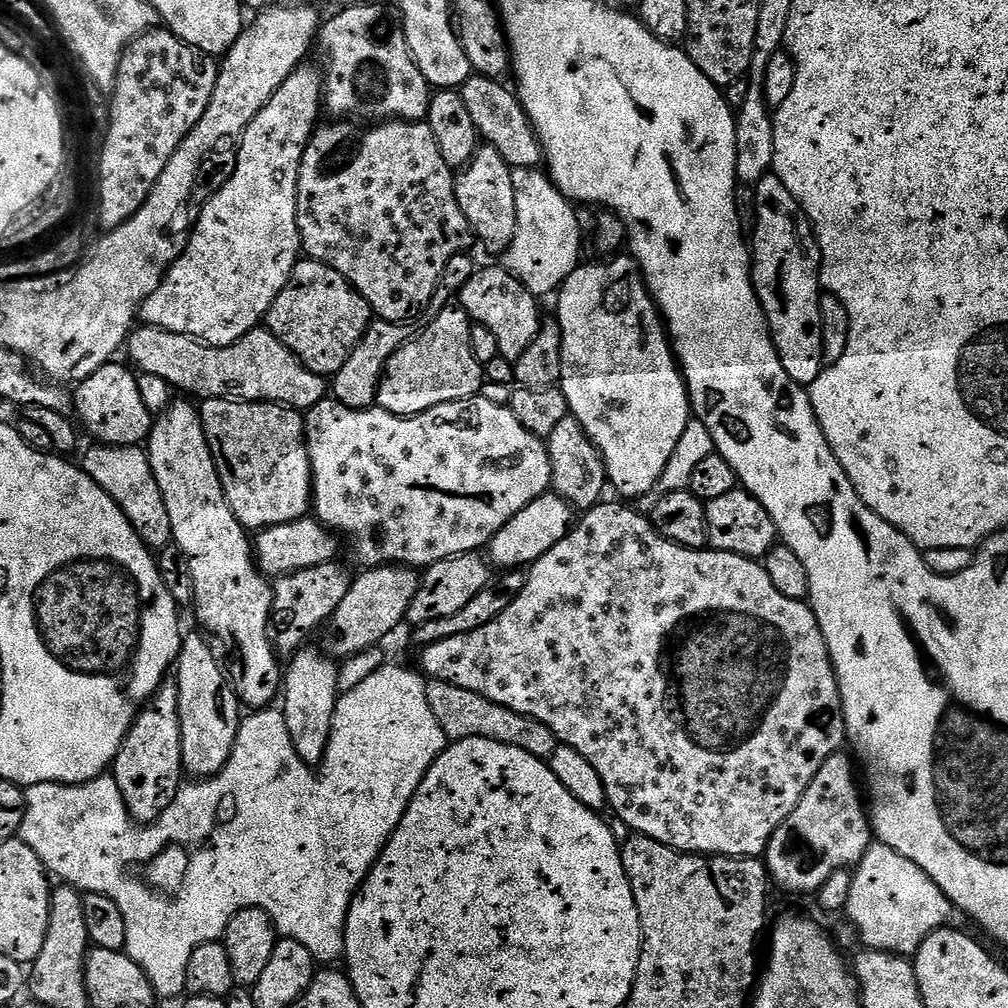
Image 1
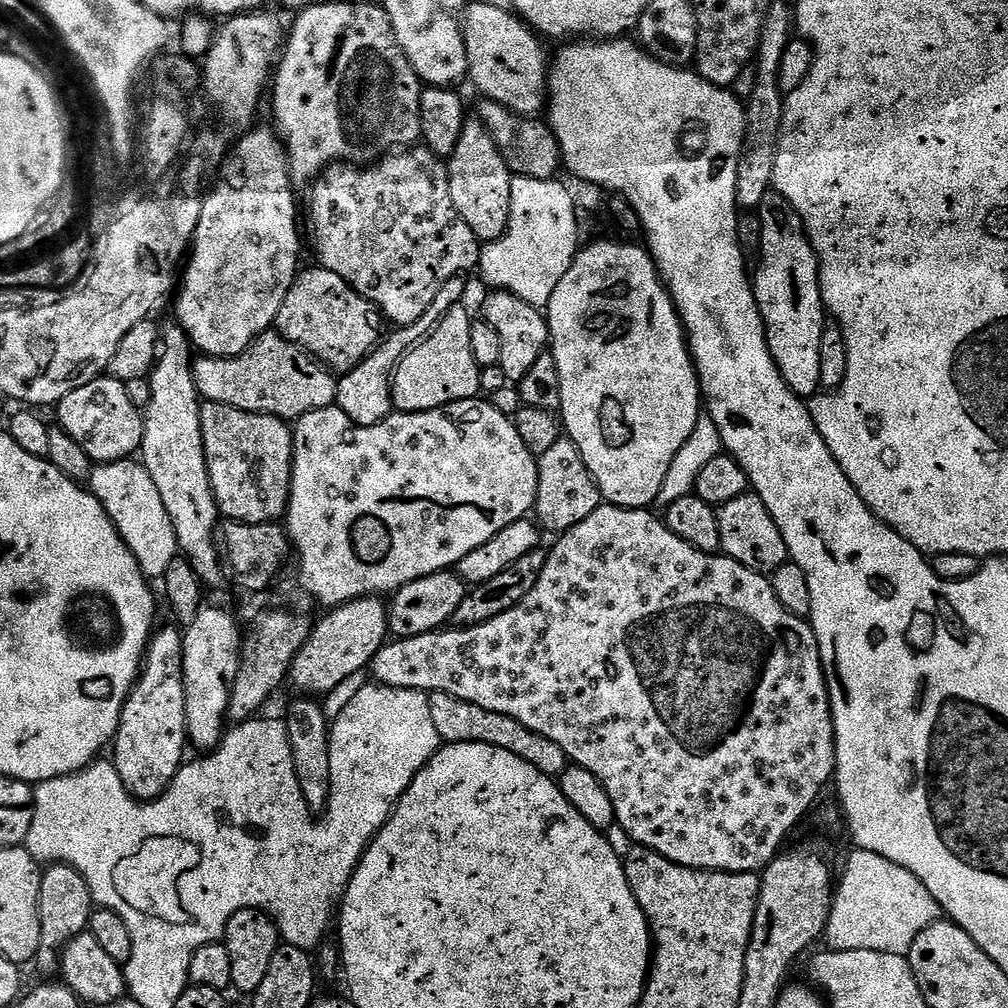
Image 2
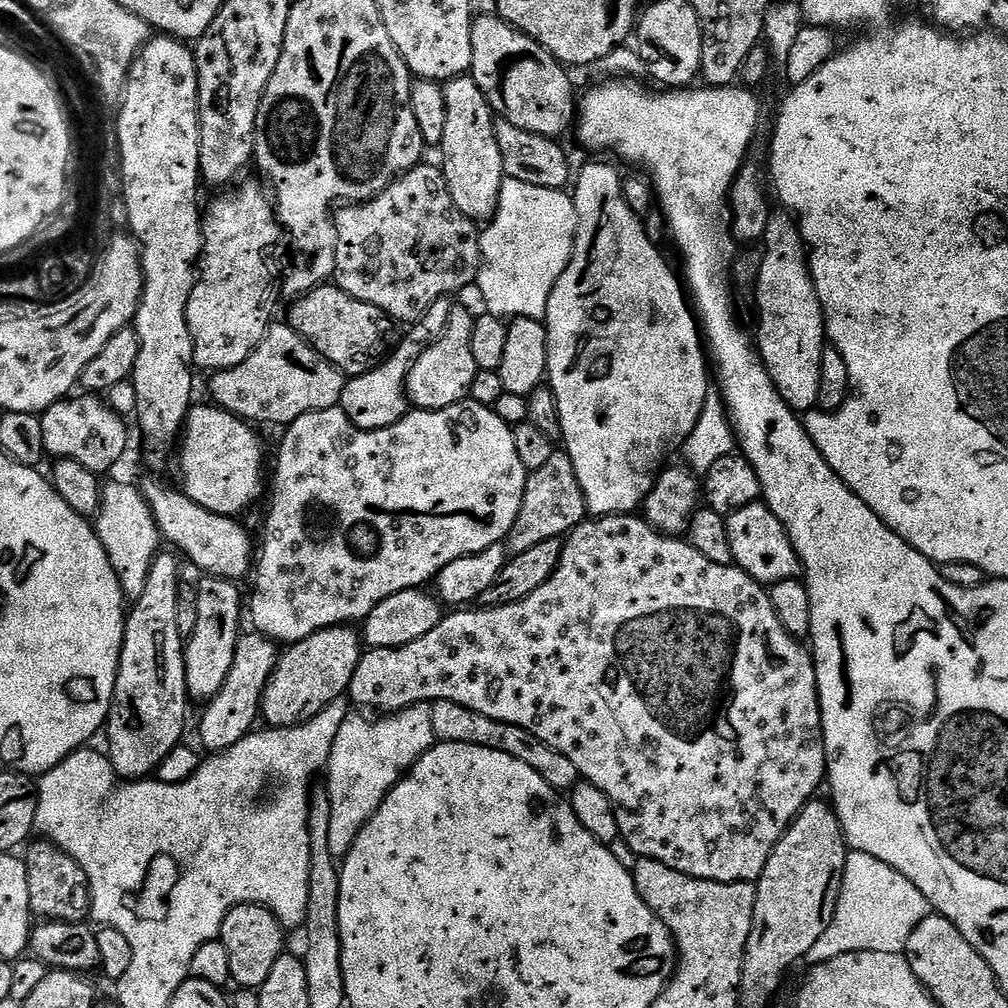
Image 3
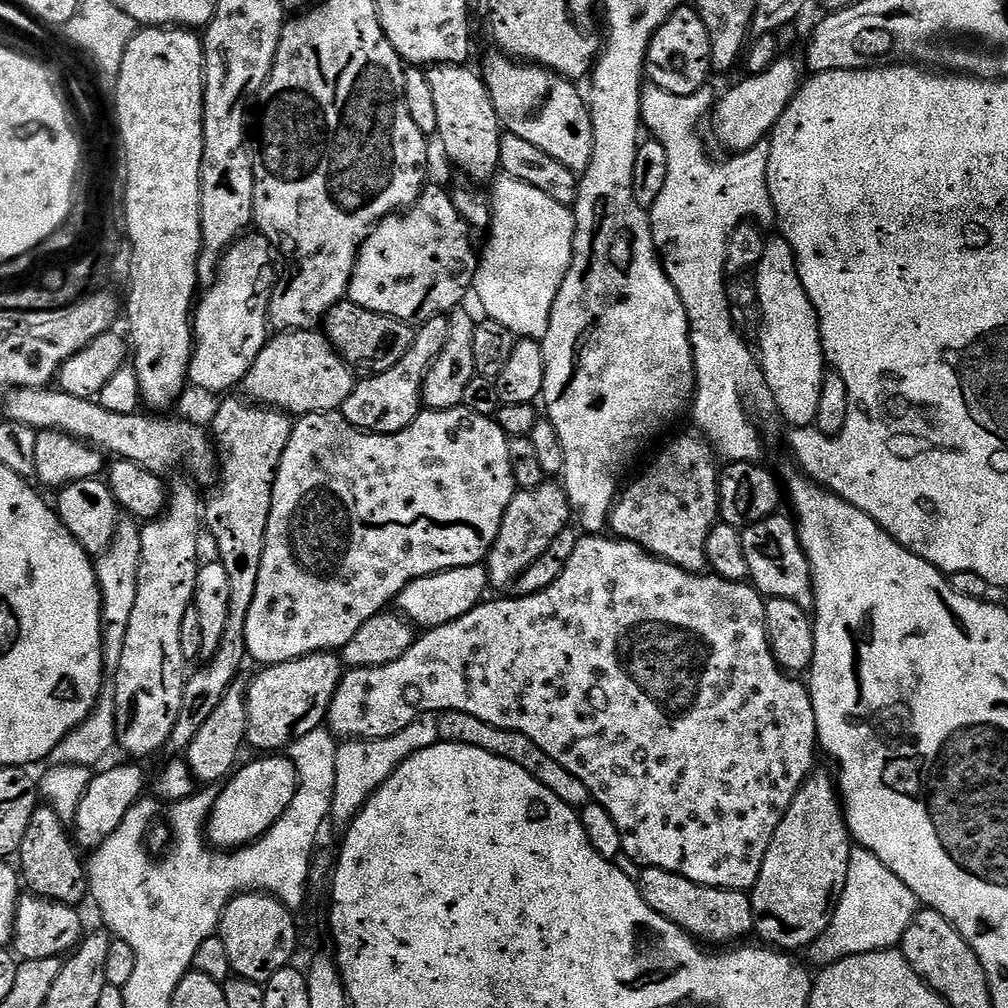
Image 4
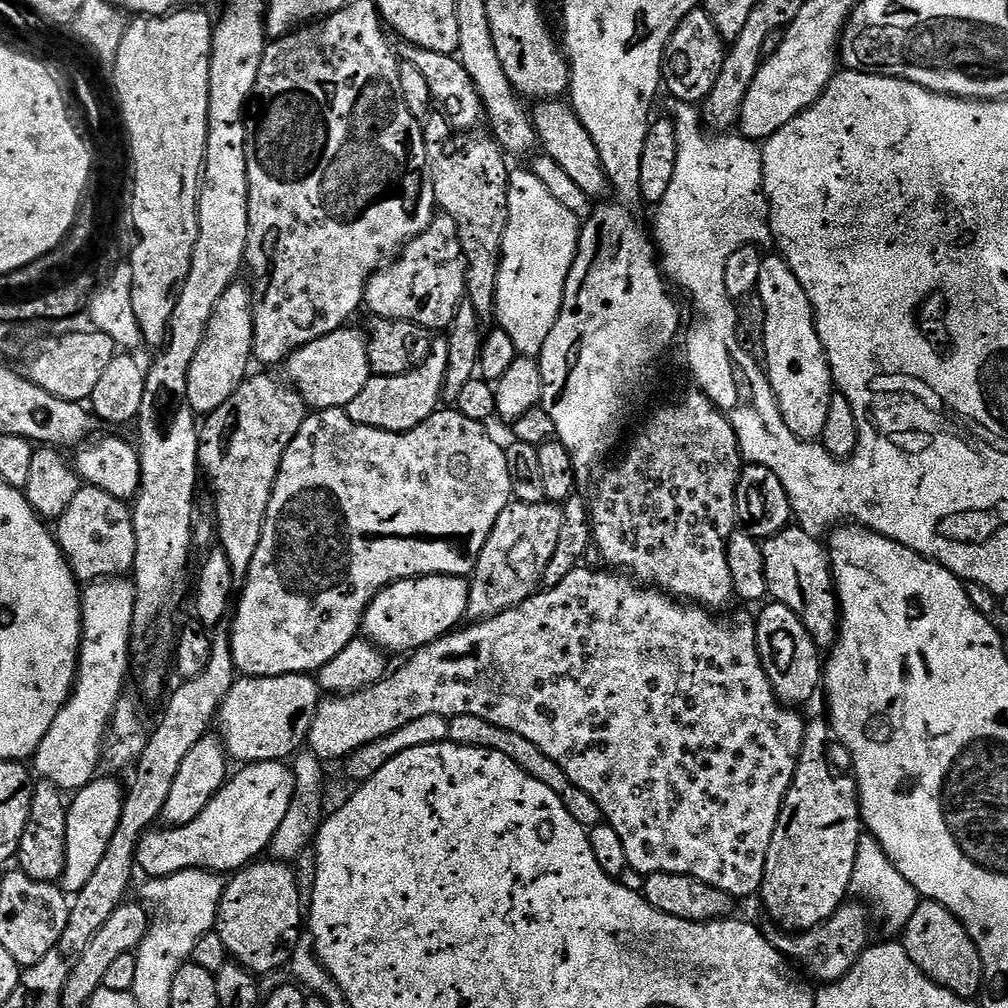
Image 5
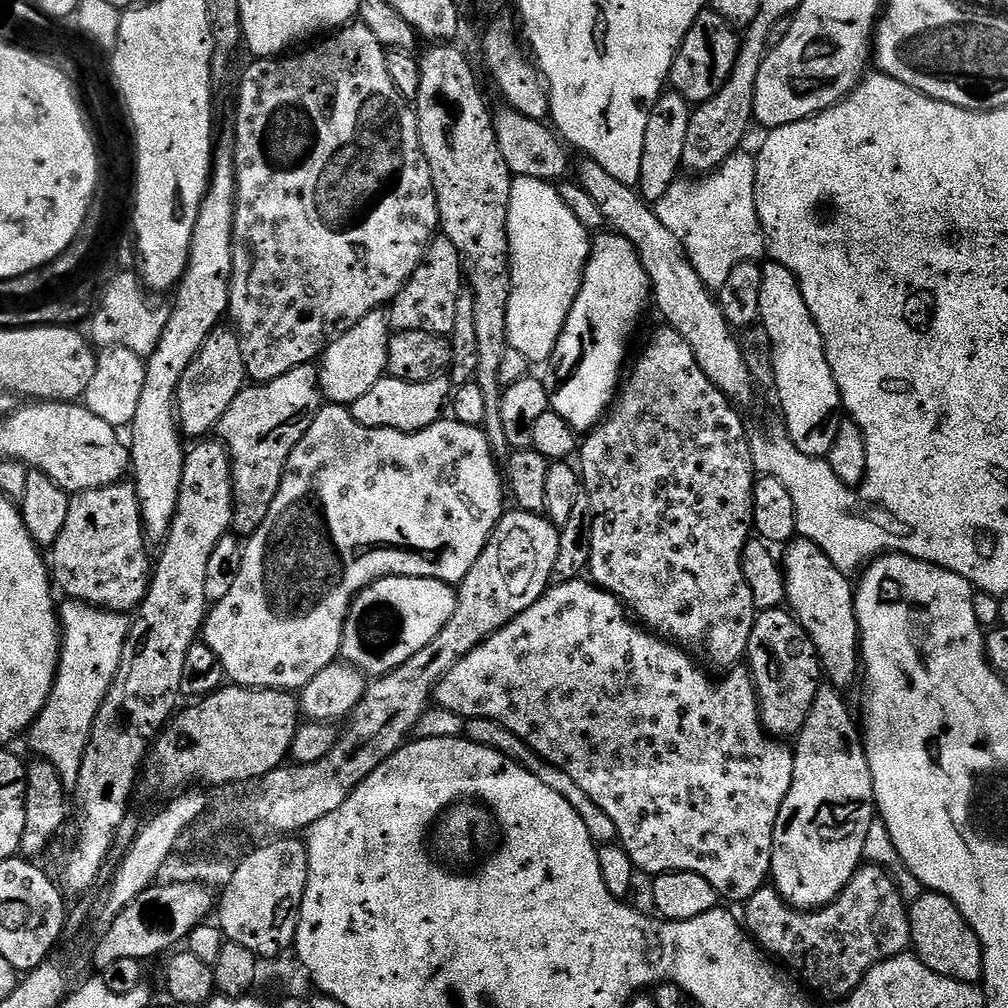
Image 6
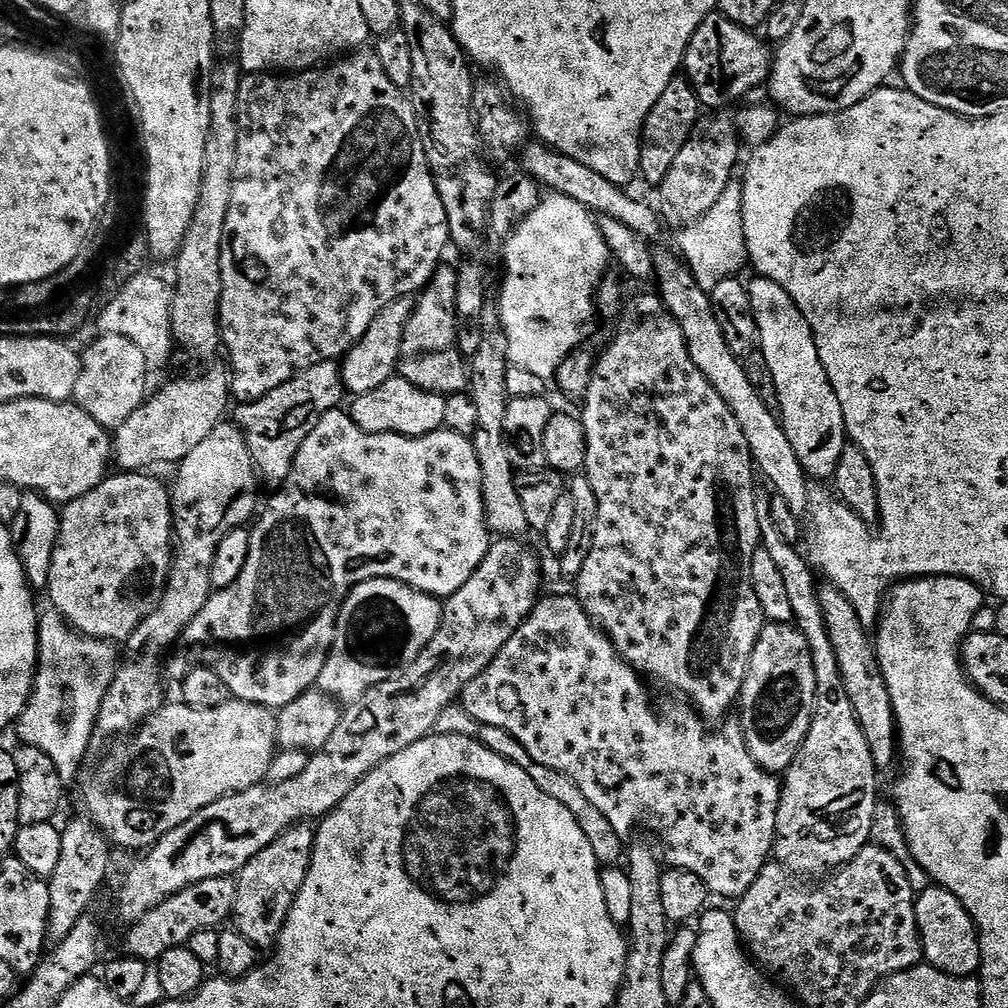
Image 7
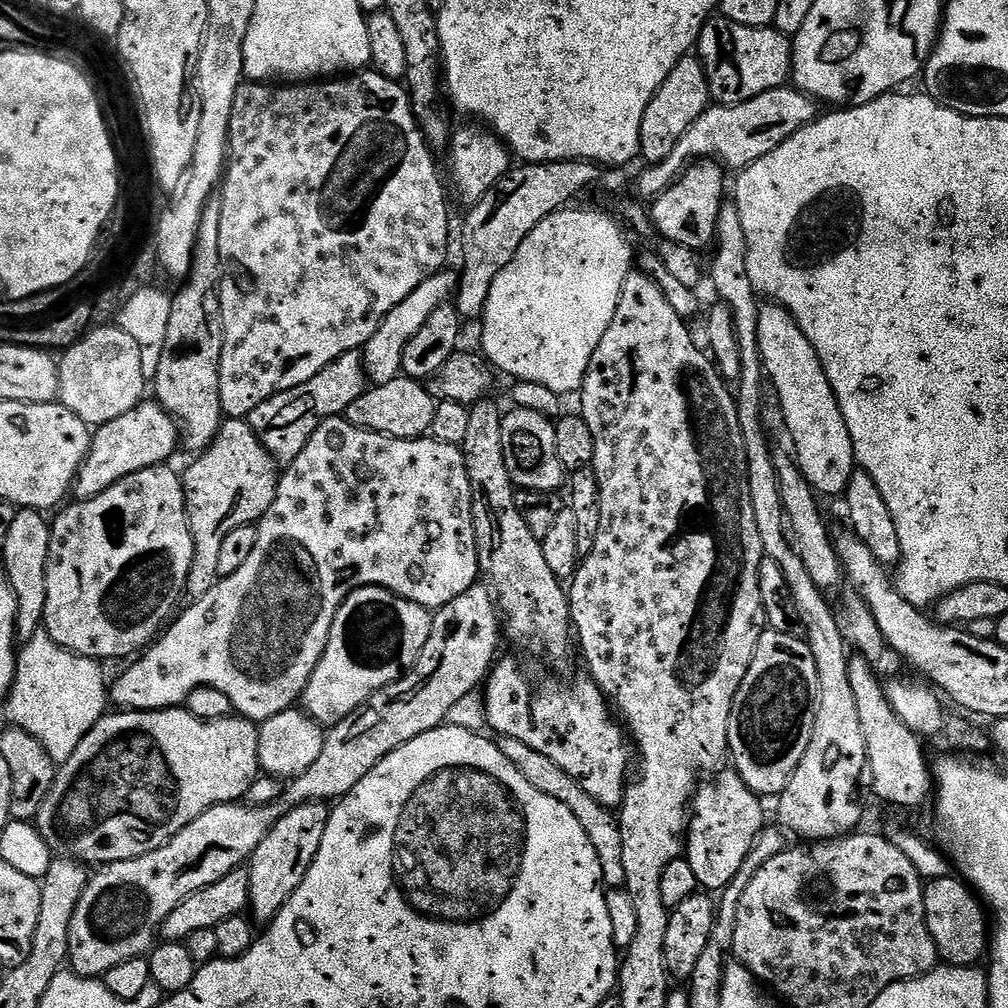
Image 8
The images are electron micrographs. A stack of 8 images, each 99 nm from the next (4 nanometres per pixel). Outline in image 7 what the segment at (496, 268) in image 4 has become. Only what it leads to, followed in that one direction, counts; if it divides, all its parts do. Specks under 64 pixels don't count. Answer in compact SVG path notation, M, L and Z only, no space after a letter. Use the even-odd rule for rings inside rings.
M548 194L541 199L540 203L529 212L526 219L521 220L515 228L512 229L507 237L508 245L504 248L504 285L500 288L500 304L498 303L498 324L502 329L506 338L506 350L508 351L508 363L511 367L527 370L529 374L538 374L538 378L542 378L548 382L555 377L556 372L562 366L562 362L571 352L577 351L581 347L580 339L584 336L584 331L588 328L588 323L592 320L592 315L597 315L598 289L605 279L608 264L610 265L610 257L608 255L608 247L606 246L606 238L602 238L602 230L598 230L596 225L596 216L589 212L578 202L574 202L574 198L566 198L565 196L557 196Z

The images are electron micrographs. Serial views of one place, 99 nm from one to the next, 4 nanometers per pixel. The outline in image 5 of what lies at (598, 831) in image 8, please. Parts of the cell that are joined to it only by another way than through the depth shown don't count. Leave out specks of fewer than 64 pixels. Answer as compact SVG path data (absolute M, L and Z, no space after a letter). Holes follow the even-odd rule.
M462 714L449 719L448 740L458 746L485 748L494 750L498 754L506 754L506 758L510 758L510 762L514 762L522 770L526 770L526 774L530 774L530 778L538 778L538 782L542 782L542 786L550 786L550 790L554 790L554 794L558 794L558 798L562 798L566 810L570 810L571 816L574 817L574 822L578 822L589 830L595 824L601 823L602 817L598 802L594 802L594 798L590 798L590 794L586 794L586 790L578 790L578 786L574 786L574 782L570 782L570 778L566 778L566 770L562 770L562 766L558 766L558 762L546 758L546 754L542 754L542 750L538 750L538 746L534 746L534 742L526 742L526 738L522 738L522 734L502 730L502 726L494 726L494 722L486 722L486 718L474 718L474 714Z

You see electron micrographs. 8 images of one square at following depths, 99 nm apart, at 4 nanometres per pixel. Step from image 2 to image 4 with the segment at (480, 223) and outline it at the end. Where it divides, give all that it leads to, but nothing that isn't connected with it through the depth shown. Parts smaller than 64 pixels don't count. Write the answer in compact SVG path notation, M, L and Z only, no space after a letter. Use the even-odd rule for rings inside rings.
M467 63L434 64L427 69L430 90L434 94L434 110L438 114L436 136L444 143L444 152L454 163L491 181L500 167L502 125L483 75L468 67Z

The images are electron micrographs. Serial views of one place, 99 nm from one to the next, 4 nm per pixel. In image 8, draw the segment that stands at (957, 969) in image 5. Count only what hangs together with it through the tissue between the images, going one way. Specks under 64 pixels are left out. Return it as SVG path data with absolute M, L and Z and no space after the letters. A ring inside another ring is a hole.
M950 875L927 881L924 889L924 913L930 938L934 938L934 946L943 963L971 968L985 959L990 948L990 920L985 905L963 879Z

